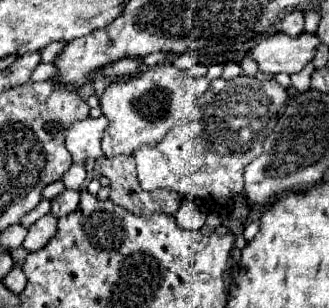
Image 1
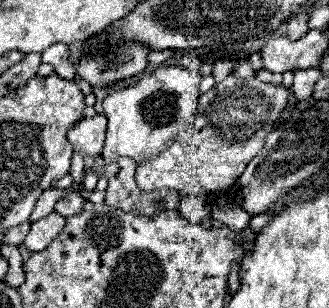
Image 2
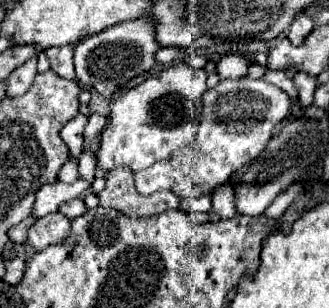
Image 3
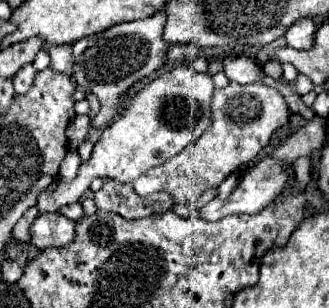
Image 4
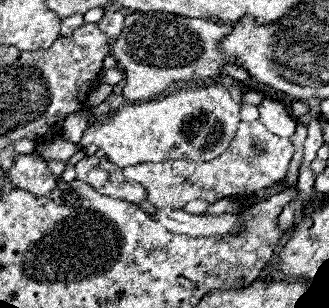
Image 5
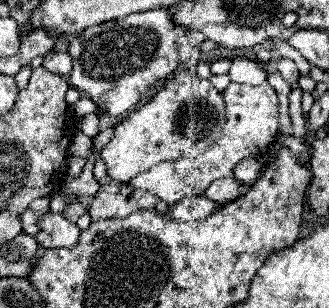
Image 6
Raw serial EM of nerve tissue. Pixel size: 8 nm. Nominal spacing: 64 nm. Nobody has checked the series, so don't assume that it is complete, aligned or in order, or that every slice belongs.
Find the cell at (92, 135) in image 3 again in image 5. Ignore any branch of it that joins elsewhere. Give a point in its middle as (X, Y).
(155, 51)

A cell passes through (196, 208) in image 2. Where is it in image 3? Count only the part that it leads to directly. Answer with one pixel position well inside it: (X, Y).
(202, 205)

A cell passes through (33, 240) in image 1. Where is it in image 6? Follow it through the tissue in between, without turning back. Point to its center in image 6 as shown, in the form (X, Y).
(56, 231)

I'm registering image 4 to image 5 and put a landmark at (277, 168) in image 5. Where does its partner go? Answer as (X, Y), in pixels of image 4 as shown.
(272, 117)

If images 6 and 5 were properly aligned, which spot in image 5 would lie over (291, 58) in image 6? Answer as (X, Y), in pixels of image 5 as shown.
(320, 123)

